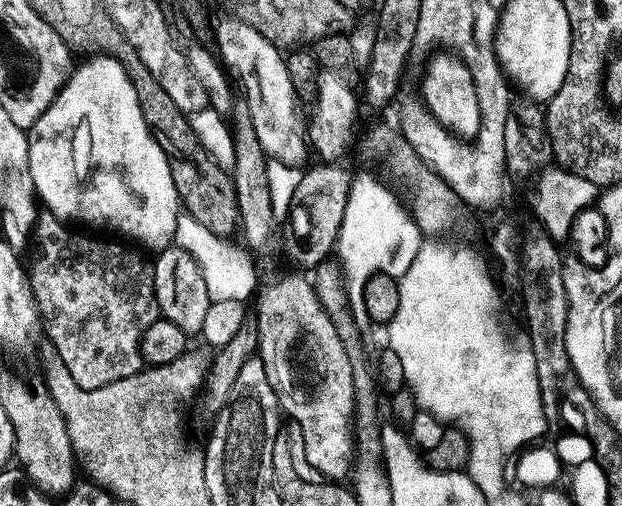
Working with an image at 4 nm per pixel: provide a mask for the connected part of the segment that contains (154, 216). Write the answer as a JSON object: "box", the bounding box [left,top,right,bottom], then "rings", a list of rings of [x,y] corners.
{"box":[27,56,179,252],"rings":[[[100,56],[90,57],[81,67],[69,75],[69,82],[61,87],[53,103],[37,120],[32,127],[27,130],[29,142],[29,167],[31,168],[31,180],[34,191],[45,206],[53,214],[58,214],[61,218],[70,218],[73,222],[94,222],[97,226],[110,226],[113,230],[118,230],[121,234],[126,234],[129,238],[134,238],[137,242],[142,242],[147,249],[152,252],[160,252],[174,245],[176,236],[176,224],[179,215],[179,203],[175,184],[171,180],[171,168],[167,168],[167,156],[163,156],[163,148],[155,144],[143,116],[139,112],[139,100],[135,100],[135,88],[131,80],[123,72],[123,68],[113,58],[103,58]]]}

